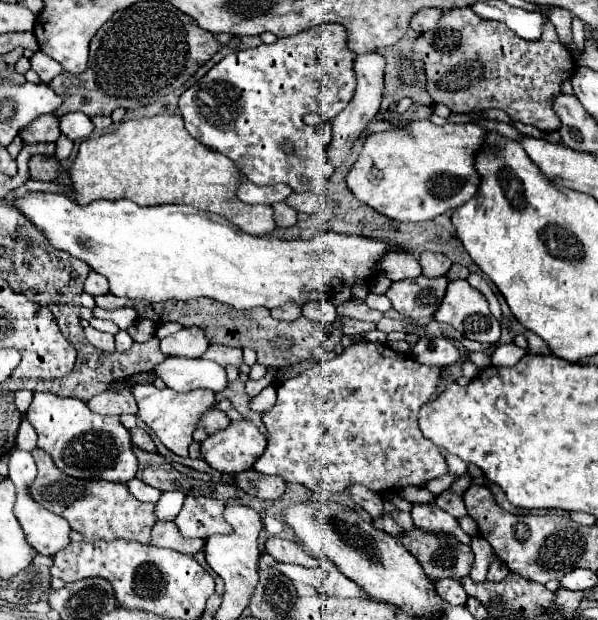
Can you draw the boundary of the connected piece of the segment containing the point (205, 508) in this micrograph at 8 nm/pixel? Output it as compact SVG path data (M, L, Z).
M189 494L175 518L177 530L187 538L209 538L213 534L229 534L231 528L223 518L225 504L215 498Z

